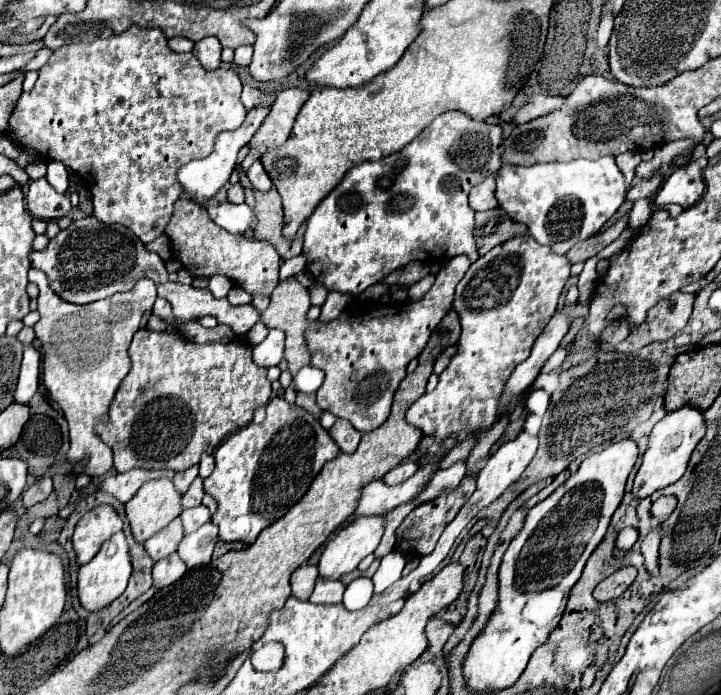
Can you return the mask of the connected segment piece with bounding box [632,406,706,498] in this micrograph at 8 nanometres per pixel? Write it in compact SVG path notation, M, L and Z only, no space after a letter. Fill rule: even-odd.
M682 406L680 410L668 412L650 432L648 436L648 448L642 456L642 464L640 470L634 478L632 484L632 496L634 498L646 498L652 492L676 482L684 472L686 472L686 464L690 460L692 450L696 448L696 444L702 440L704 436L704 418L702 412L692 408L692 406Z

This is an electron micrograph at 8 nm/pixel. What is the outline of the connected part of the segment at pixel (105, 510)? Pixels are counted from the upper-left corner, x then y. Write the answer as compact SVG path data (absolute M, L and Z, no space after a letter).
M102 504L92 508L88 514L84 514L76 524L72 536L78 564L90 562L100 550L102 542L120 530L122 530L122 520L112 506Z

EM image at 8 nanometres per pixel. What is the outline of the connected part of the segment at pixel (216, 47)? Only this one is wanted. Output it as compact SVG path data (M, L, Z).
M206 36L206 38L202 38L202 40L198 40L194 44L196 58L208 70L220 66L220 52L222 52L222 46L220 46L220 42L214 36Z

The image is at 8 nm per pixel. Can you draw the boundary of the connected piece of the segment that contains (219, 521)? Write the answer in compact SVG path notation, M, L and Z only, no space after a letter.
M276 396L266 406L266 418L260 424L248 424L242 430L230 434L214 452L216 468L214 472L204 478L204 492L210 494L218 502L218 510L212 516L212 522L220 530L220 540L224 542L246 542L252 544L258 534L270 526L274 520L278 520L292 504L296 504L306 490L310 488L314 476L322 470L322 466L336 458L340 448L332 440L332 436L320 426L320 422L302 410L296 404L288 404L284 398Z

